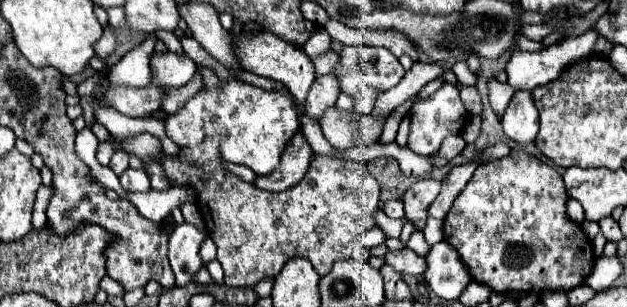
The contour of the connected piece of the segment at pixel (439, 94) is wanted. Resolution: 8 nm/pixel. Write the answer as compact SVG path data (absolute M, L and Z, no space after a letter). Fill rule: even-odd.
M443 83L433 95L429 95L427 99L419 101L413 105L413 111L411 111L411 133L409 133L409 149L417 155L431 155L435 153L439 147L441 147L441 141L447 137L447 135L457 135L463 125L467 123L469 119L469 113L465 111L463 103L457 99L457 89L455 85L451 83Z

